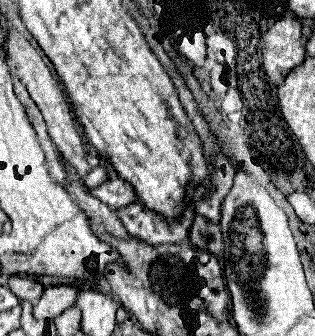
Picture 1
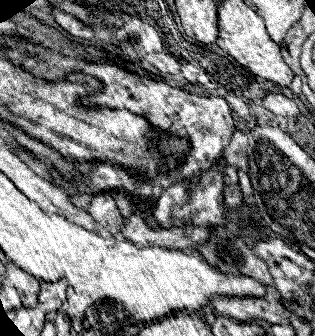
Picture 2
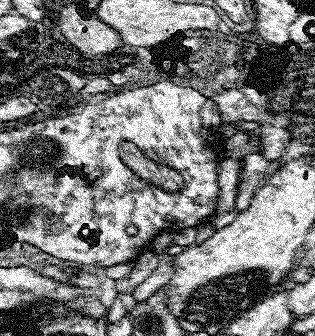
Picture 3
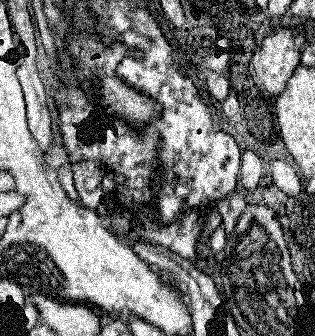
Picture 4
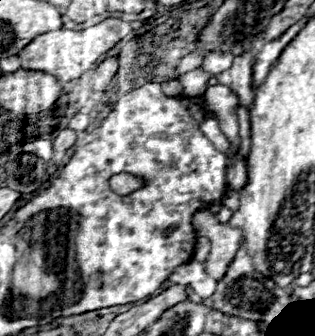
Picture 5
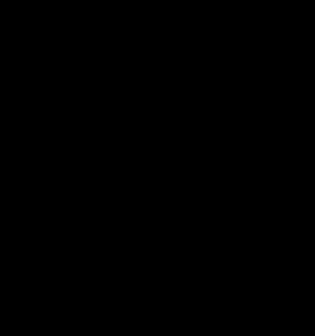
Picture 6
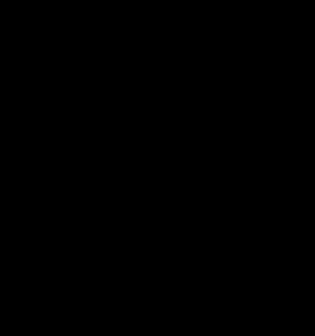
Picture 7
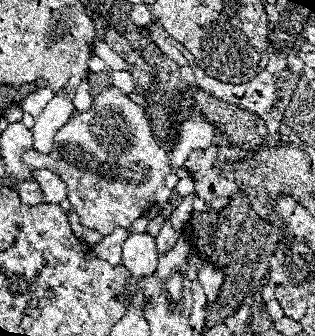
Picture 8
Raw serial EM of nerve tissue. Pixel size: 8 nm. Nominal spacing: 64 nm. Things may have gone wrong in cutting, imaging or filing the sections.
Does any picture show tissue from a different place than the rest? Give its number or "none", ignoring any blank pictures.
8

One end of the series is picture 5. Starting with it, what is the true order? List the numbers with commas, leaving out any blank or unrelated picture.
5, 3, 4, 2, 1

